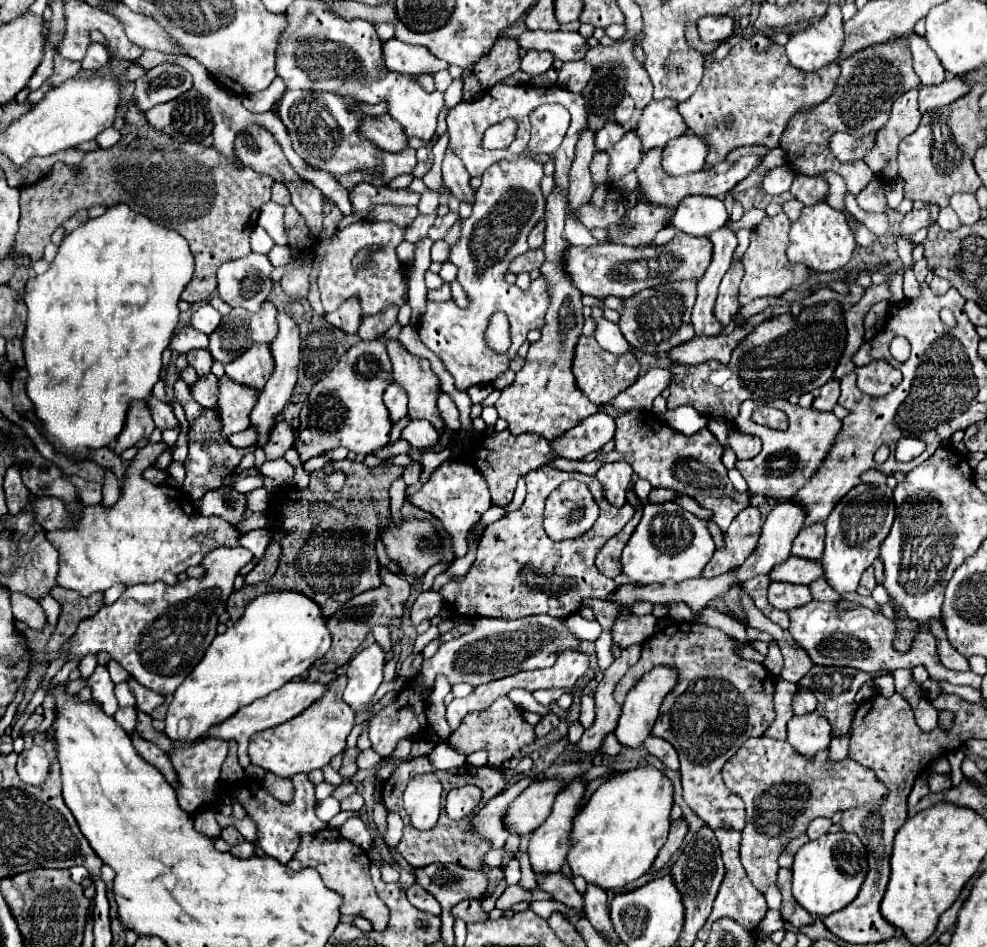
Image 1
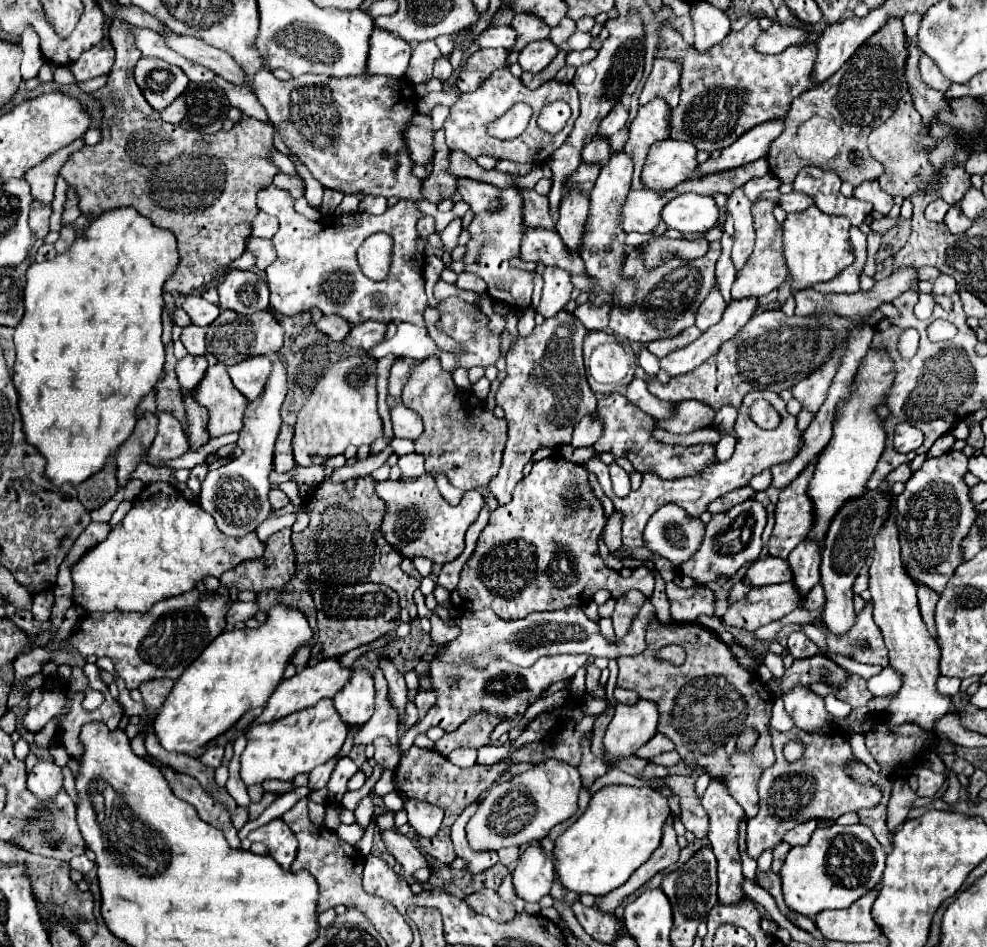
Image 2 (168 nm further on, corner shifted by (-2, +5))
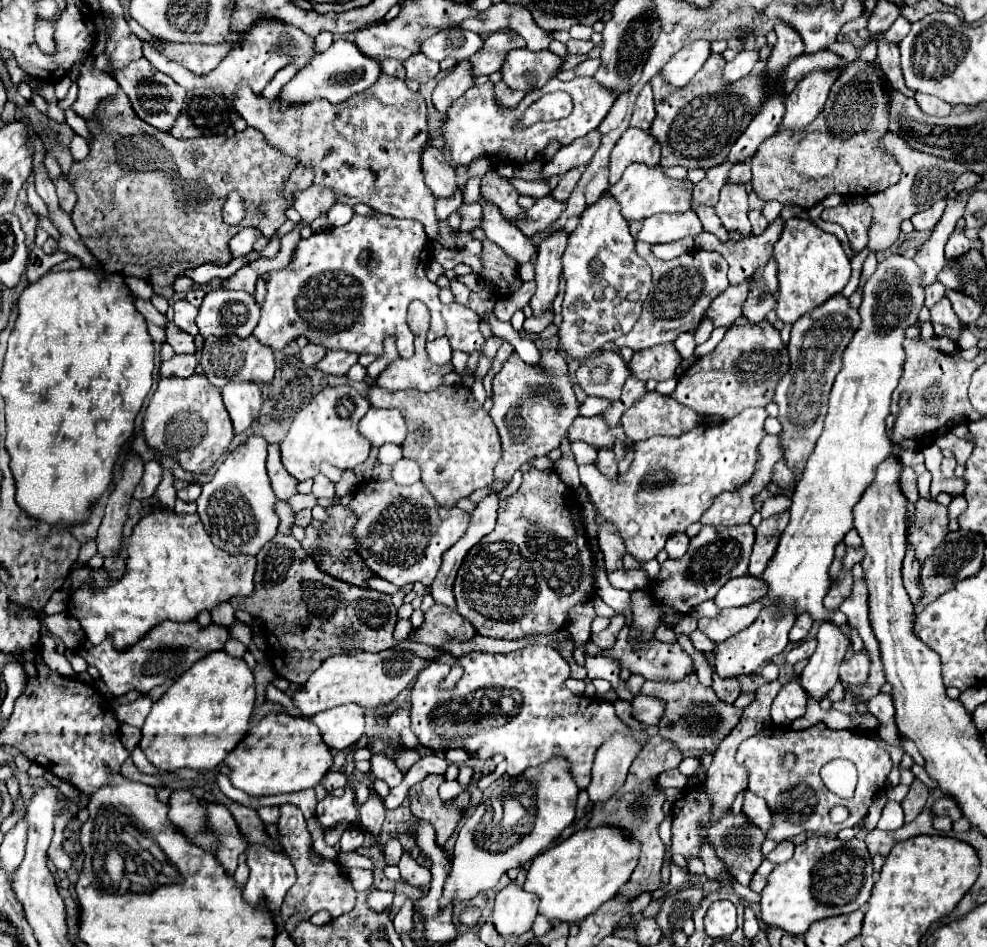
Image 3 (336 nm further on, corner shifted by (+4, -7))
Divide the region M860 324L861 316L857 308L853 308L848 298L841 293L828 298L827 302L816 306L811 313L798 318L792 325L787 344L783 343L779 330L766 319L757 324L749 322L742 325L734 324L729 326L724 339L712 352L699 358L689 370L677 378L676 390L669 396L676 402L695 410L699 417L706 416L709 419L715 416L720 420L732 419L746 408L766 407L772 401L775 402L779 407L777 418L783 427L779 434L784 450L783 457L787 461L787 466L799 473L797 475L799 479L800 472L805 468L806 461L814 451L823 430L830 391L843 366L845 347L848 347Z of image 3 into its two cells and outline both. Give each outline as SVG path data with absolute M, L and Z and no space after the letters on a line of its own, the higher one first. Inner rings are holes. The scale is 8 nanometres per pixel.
M838 293L823 302L823 305L816 306L811 313L798 318L792 325L791 336L786 344L789 369L777 383L773 402L779 407L777 418L783 427L779 434L784 450L783 457L787 466L799 473L797 479L801 477L800 472L805 468L821 435L830 391L843 366L845 347L848 347L860 324L861 316L857 308L853 308L848 298Z
M766 319L757 324L734 324L729 326L724 339L712 352L699 358L677 378L676 390L669 396L695 410L699 417L732 419L746 408L770 404L774 400L777 383L788 369L788 347L773 324Z

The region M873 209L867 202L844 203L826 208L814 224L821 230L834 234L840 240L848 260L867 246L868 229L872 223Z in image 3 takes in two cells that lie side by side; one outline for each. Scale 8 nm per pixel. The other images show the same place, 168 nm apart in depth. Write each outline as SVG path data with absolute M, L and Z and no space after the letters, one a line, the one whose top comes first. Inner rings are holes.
M867 202L844 203L822 211L821 219L839 224L846 231L848 244L853 251L864 250L867 246L868 229L872 223L873 209Z
M821 217L818 218L818 220L813 221L818 228L821 230L824 230L825 232L828 232L829 234L834 234L836 238L840 240L840 243L842 244L842 248L844 248L844 253L847 255L848 260L852 260L852 258L856 257L858 255L857 251L853 251L850 249L850 245L848 244L847 234L846 231L843 229L843 227L839 226L839 224L835 224L833 222L827 222L827 220L822 220Z

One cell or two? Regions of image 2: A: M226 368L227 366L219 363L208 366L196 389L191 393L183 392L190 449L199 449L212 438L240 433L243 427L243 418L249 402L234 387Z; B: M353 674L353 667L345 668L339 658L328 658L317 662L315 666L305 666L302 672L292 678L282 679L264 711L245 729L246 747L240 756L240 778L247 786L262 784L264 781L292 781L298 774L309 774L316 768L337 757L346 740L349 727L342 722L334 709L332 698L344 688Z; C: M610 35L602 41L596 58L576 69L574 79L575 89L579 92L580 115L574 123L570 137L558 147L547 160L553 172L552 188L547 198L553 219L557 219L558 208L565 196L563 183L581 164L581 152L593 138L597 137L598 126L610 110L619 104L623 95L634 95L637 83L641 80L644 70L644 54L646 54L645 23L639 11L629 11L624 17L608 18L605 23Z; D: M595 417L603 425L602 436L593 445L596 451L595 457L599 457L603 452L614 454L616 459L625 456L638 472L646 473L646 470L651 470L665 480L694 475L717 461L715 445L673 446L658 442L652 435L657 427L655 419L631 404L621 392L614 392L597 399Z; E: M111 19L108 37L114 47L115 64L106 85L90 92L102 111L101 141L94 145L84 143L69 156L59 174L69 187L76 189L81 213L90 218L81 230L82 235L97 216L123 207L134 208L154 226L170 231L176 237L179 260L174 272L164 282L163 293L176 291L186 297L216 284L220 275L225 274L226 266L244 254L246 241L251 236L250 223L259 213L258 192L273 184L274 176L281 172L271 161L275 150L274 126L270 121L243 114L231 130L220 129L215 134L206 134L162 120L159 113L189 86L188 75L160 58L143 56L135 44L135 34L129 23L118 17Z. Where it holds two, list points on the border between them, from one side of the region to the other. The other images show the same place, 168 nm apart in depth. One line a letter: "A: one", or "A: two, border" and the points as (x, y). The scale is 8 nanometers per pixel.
A: two, border (184, 398), (190, 396), (206, 410), (208, 418), (205, 429), (210, 438)
B: two, border (330, 699), (322, 698), (314, 705), (301, 710), (292, 711), (276, 719), (252, 724)
C: one
D: one
E: two, border (142, 54), (137, 59), (133, 68), (134, 81), (143, 98), (158, 113)

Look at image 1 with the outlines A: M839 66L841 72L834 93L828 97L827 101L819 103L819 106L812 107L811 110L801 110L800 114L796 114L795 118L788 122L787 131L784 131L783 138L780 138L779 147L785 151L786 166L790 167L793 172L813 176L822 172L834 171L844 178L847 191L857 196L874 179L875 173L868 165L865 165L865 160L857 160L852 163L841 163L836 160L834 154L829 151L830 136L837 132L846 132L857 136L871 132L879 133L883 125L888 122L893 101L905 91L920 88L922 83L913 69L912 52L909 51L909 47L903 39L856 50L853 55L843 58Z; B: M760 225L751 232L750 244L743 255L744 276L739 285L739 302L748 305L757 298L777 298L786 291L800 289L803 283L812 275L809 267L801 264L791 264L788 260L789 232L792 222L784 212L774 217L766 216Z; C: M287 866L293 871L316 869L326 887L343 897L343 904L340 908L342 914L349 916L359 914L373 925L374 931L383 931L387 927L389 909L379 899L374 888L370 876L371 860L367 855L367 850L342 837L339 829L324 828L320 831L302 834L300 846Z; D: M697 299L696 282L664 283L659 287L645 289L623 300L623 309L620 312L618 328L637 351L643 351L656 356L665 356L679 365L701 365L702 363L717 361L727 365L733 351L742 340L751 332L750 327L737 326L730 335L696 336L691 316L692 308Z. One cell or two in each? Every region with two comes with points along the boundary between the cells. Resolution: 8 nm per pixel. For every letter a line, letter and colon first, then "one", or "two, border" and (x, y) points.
A: one
B: one
C: one
D: two, border (695, 336), (674, 346), (667, 354)

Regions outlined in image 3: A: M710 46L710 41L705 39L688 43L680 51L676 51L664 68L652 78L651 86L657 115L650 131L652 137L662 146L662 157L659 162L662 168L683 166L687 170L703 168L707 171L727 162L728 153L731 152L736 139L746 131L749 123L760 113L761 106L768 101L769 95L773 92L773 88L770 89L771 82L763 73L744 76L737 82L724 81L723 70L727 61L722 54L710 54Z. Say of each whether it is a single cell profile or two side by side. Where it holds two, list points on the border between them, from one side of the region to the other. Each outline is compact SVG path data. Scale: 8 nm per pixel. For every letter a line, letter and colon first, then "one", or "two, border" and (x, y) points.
A: two, border (711, 54), (691, 80), (679, 88), (664, 80), (661, 70)

